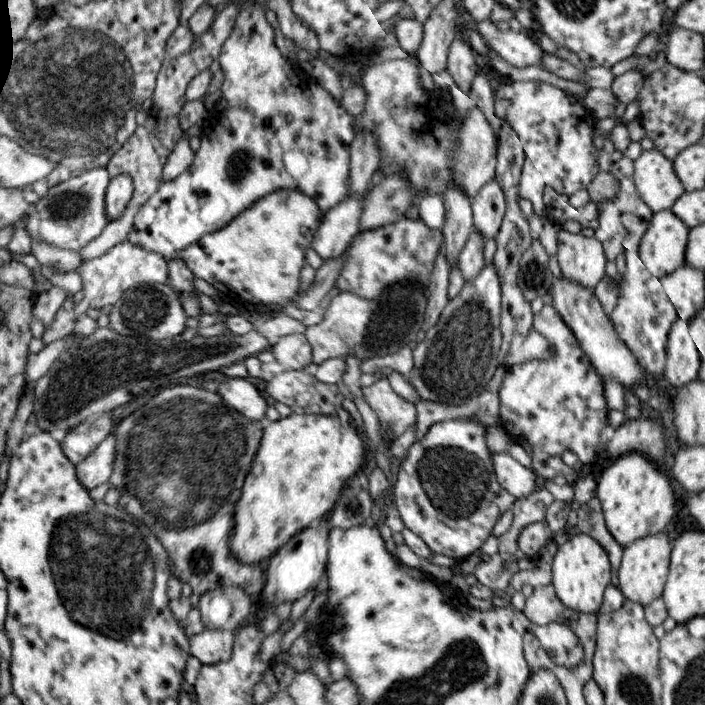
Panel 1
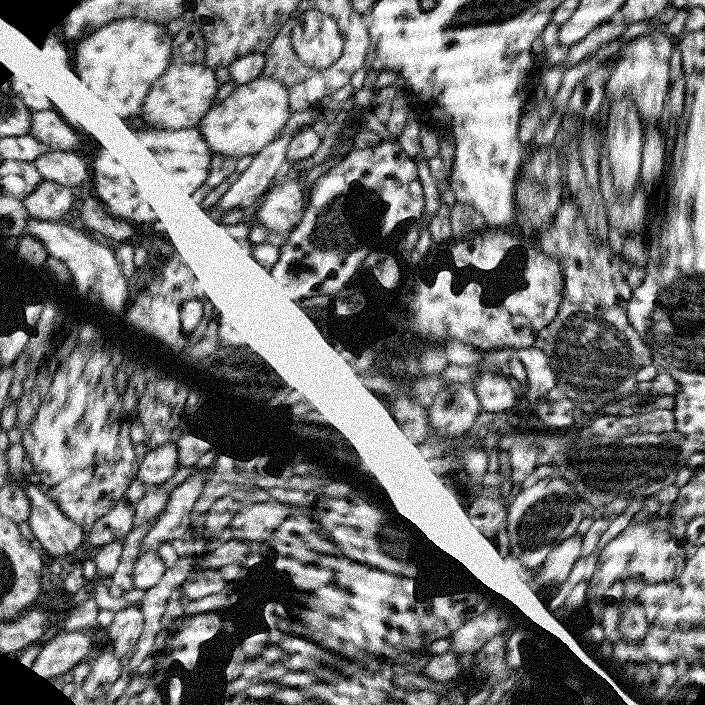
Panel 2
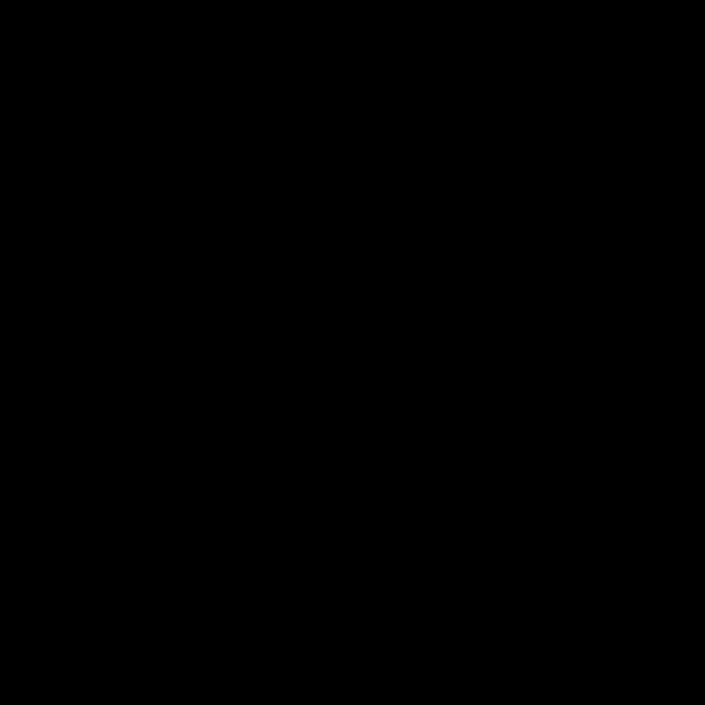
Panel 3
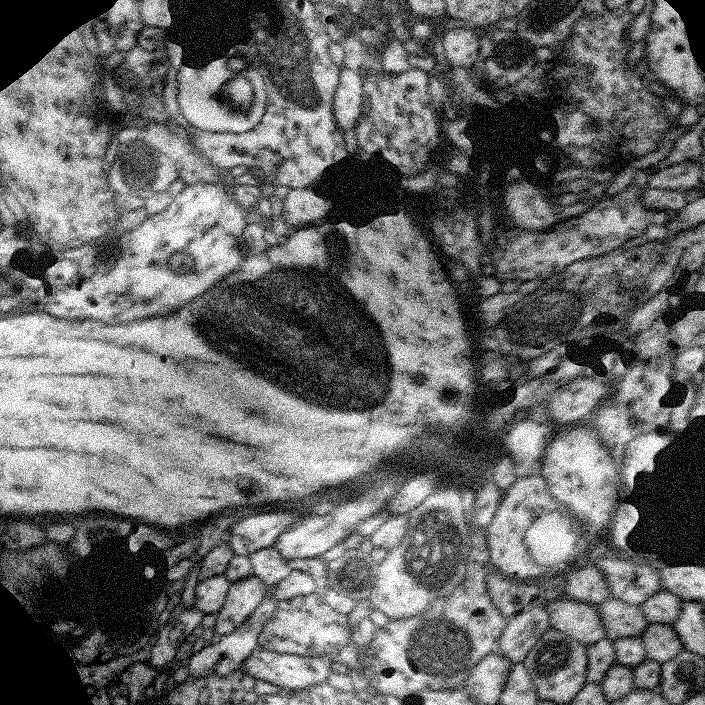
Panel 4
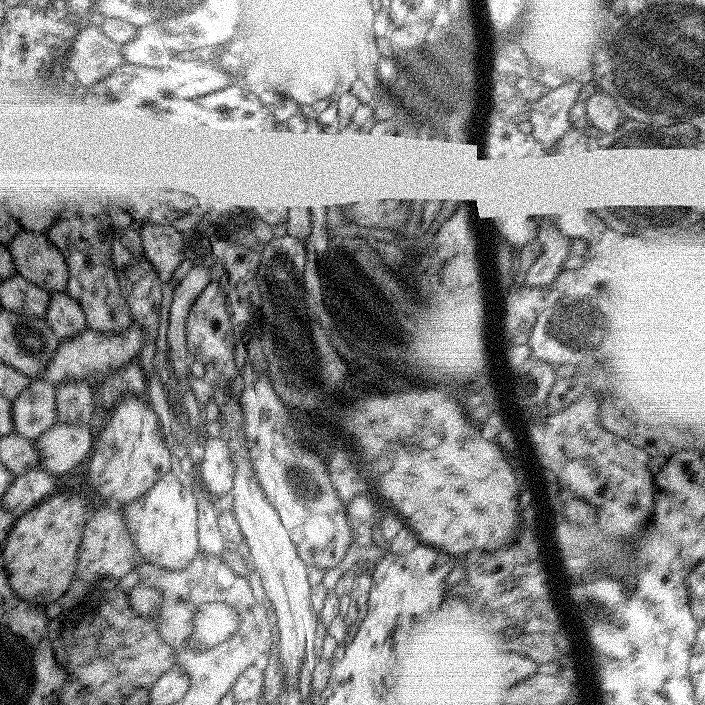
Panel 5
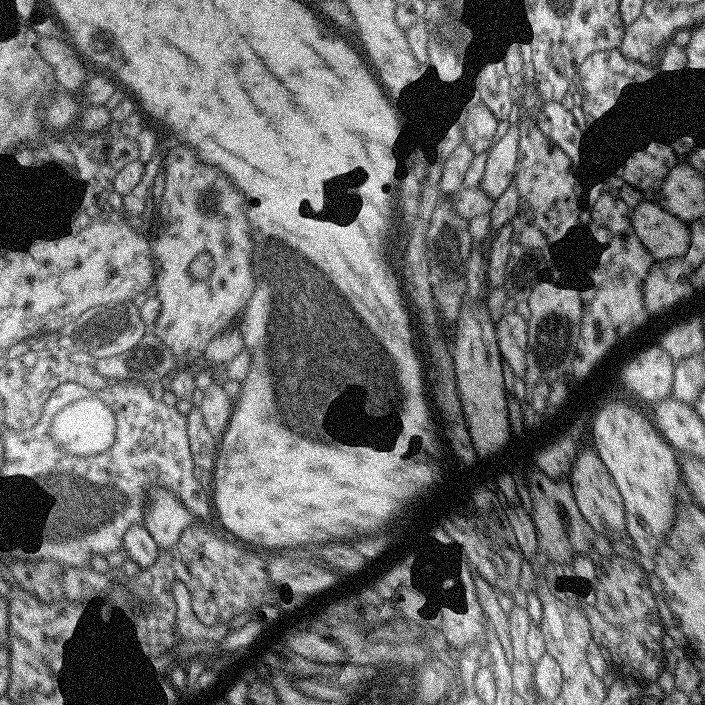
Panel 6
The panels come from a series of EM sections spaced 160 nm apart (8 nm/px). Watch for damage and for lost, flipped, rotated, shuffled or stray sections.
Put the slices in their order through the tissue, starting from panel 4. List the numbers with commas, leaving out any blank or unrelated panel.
4, 6, 5, 2, 1

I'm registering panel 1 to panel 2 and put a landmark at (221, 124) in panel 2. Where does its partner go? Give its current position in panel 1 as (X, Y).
(597, 548)

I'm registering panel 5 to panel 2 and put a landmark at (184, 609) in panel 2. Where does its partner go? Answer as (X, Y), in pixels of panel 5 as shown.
(376, 34)

